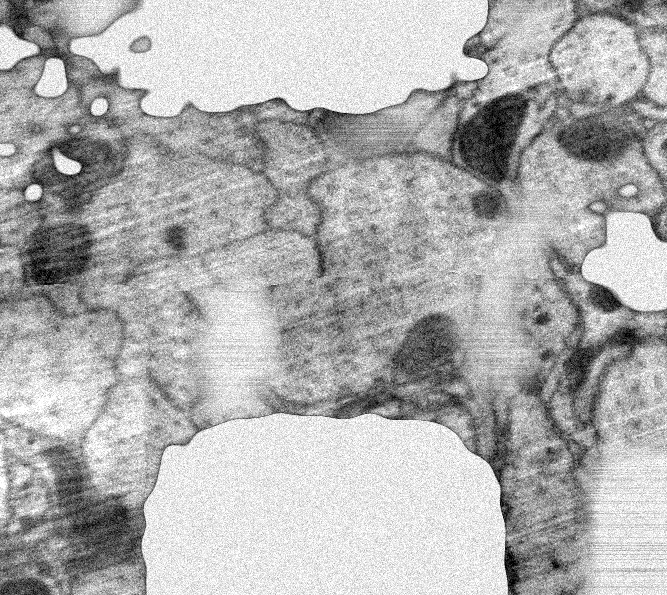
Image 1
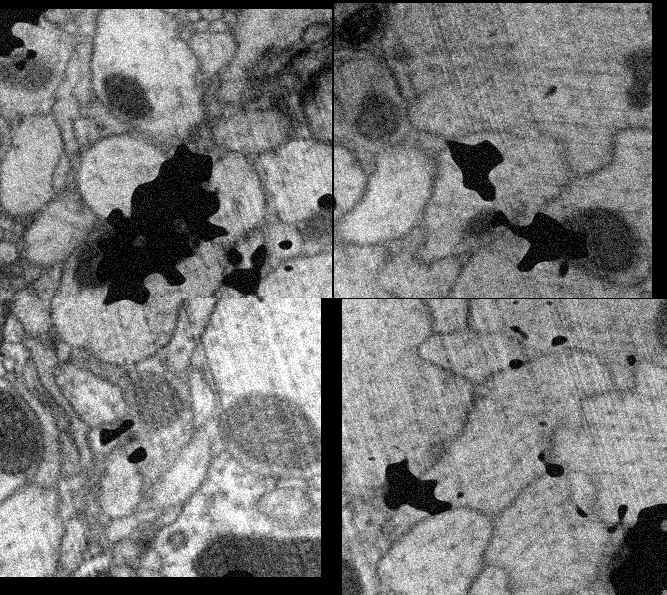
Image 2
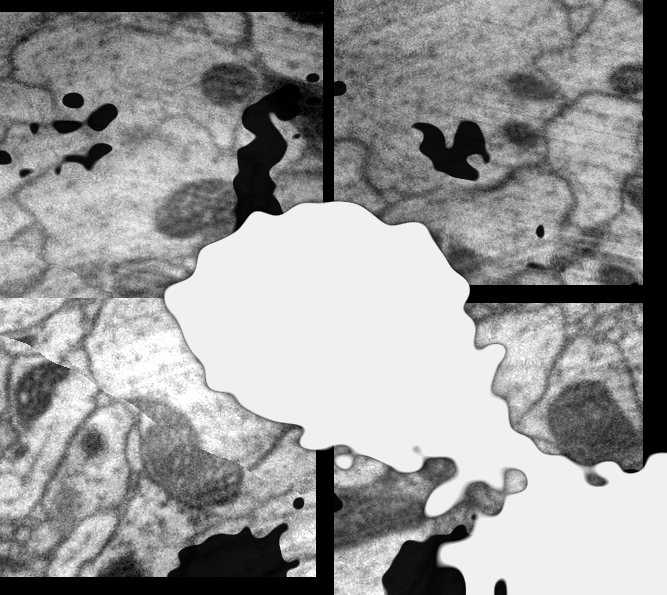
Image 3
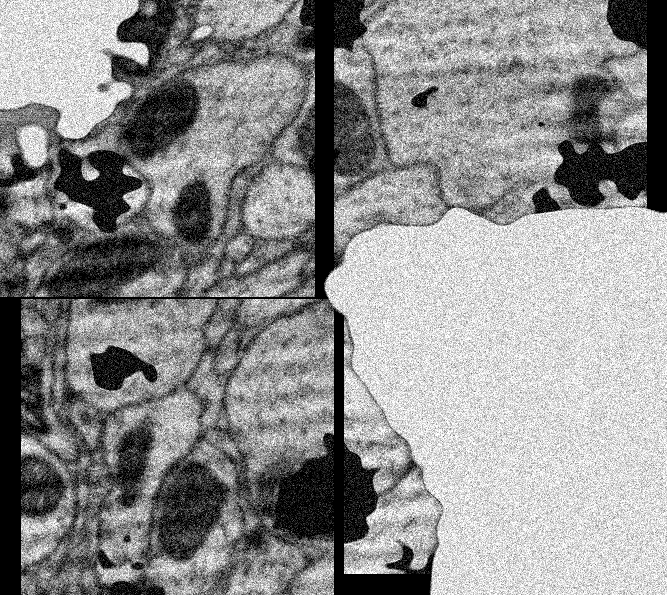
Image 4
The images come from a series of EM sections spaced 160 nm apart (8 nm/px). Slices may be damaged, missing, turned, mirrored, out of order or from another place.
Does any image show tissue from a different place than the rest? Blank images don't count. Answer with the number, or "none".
none

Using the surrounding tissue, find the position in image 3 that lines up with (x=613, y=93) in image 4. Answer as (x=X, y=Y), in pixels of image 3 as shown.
(x=528, y=92)

